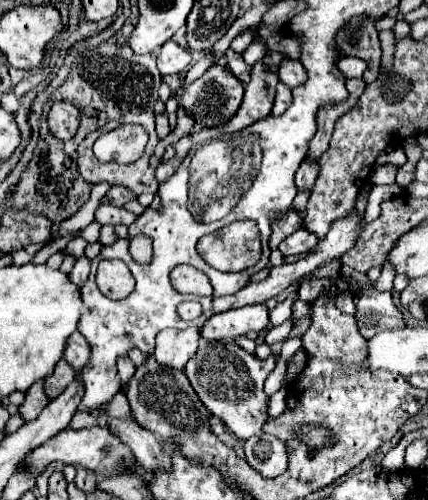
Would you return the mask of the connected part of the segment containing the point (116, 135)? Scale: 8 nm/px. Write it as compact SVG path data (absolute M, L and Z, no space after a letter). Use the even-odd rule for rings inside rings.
M121 126L97 138L93 152L99 161L129 164L141 158L147 144L147 132L141 126Z

